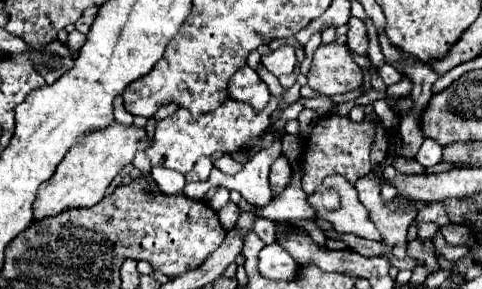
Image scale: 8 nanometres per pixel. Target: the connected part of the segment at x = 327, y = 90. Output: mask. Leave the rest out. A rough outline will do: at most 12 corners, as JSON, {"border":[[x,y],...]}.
{"border":[[346,44],[316,48],[308,86],[326,96],[360,88]]}

